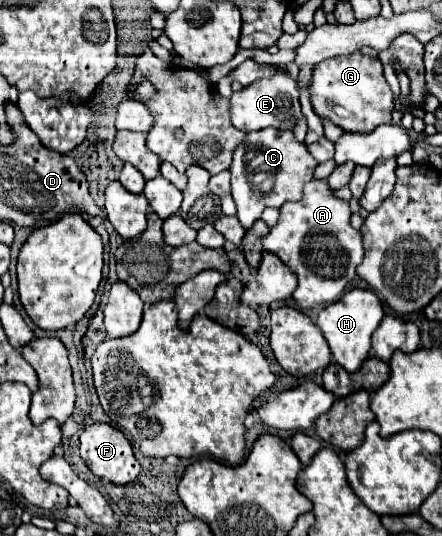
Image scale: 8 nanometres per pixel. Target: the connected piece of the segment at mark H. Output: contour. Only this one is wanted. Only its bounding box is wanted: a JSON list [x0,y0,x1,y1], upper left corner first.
[317,289,383,371]

